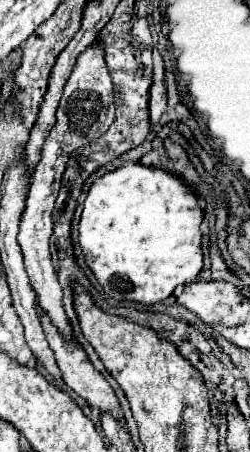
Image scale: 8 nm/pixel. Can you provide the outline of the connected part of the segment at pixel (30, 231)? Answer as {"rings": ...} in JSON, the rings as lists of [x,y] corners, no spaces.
{"rings":[[[94,43],[88,47],[86,53],[82,53],[78,57],[76,67],[74,67],[70,79],[66,81],[64,95],[62,95],[60,107],[56,111],[58,123],[54,125],[54,129],[46,137],[46,143],[42,147],[42,159],[36,167],[36,173],[32,175],[30,193],[26,199],[26,209],[22,213],[20,235],[18,235],[18,243],[20,243],[22,255],[24,255],[24,267],[30,277],[30,283],[38,295],[38,305],[42,307],[42,311],[46,311],[46,315],[50,317],[50,321],[58,329],[58,333],[68,341],[74,341],[74,331],[72,331],[72,325],[70,325],[70,321],[64,313],[64,307],[62,307],[62,289],[56,279],[56,271],[52,267],[50,251],[48,251],[50,235],[52,235],[52,209],[54,209],[54,201],[60,191],[62,173],[66,169],[66,161],[68,161],[70,153],[80,147],[86,147],[88,143],[92,143],[94,139],[104,135],[104,131],[112,125],[112,121],[115,119],[115,111],[112,79],[106,71],[102,51],[98,51],[98,45]]]}

